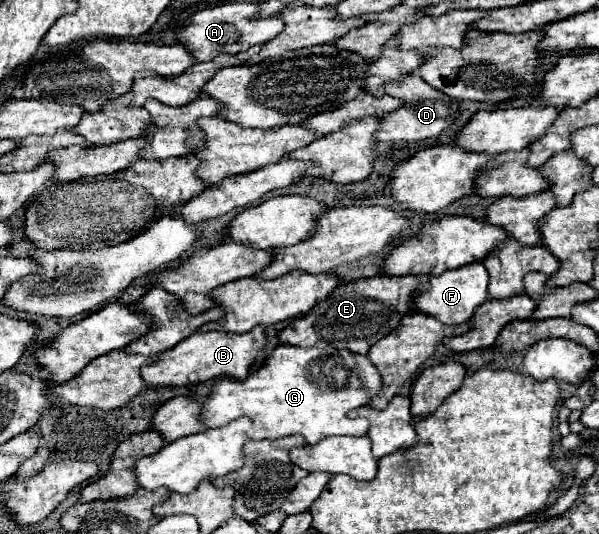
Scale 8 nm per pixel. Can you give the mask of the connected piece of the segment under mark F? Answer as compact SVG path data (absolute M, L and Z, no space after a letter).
M483 263L463 265L461 269L451 269L449 273L431 277L429 283L417 291L417 297L413 299L413 303L417 311L433 315L445 325L461 325L471 321L477 307L481 307L489 299L487 287L489 287L489 273Z

